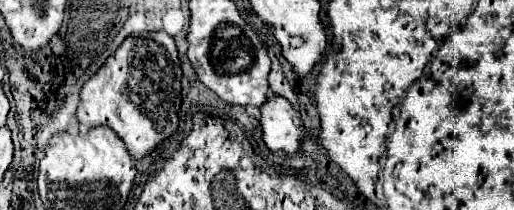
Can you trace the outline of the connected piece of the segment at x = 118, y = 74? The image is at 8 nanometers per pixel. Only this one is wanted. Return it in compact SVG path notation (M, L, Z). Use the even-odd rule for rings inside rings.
M164 30L130 34L108 56L104 66L84 82L76 110L78 122L86 128L96 124L110 126L134 158L144 158L178 128L178 110L182 104L180 80L182 70L172 36Z

